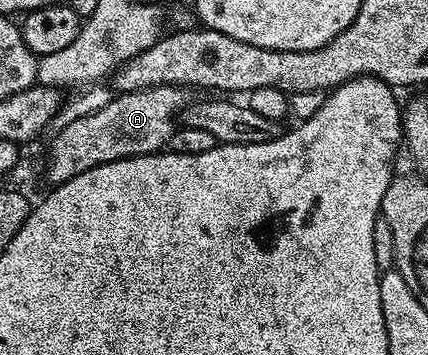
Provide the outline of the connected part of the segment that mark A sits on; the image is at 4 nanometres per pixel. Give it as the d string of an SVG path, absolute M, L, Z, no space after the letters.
M176 85L141 88L135 92L119 92L107 99L95 112L89 112L84 118L76 118L76 122L61 125L50 144L50 165L46 168L46 176L51 185L68 182L68 178L76 178L76 174L84 174L84 170L92 170L92 166L104 166L104 162L116 162L133 156L150 156L166 148L166 143L174 133L176 121L191 103L191 93Z

